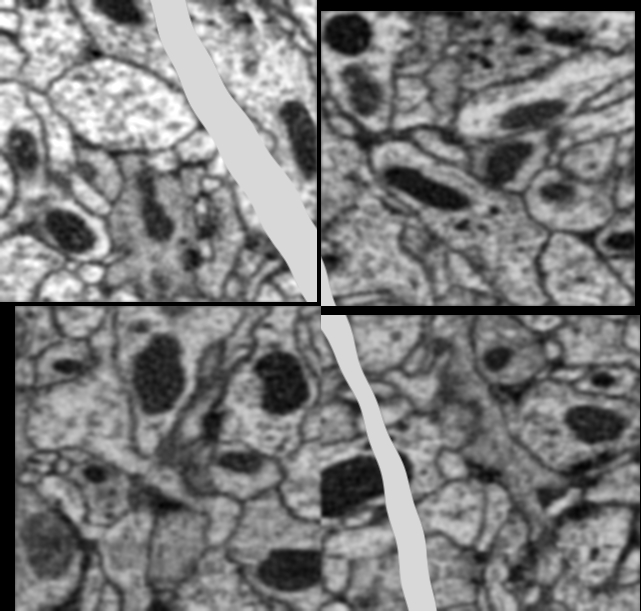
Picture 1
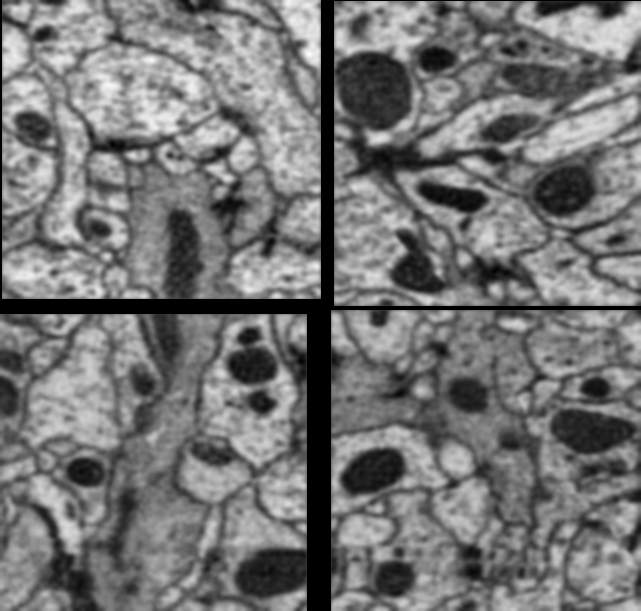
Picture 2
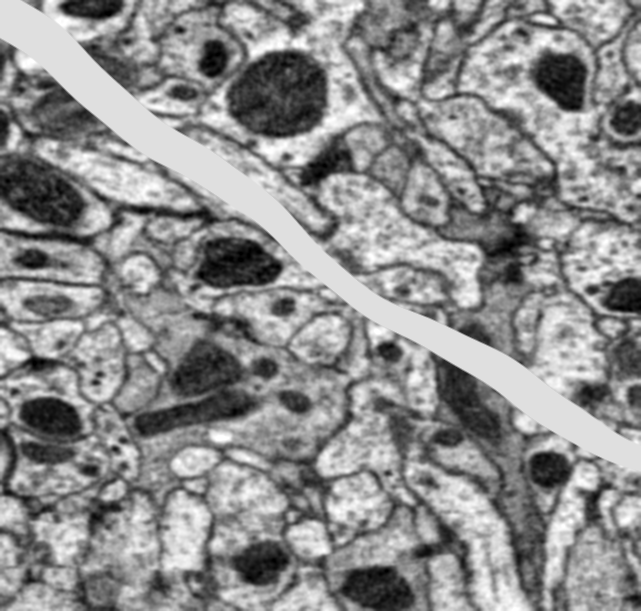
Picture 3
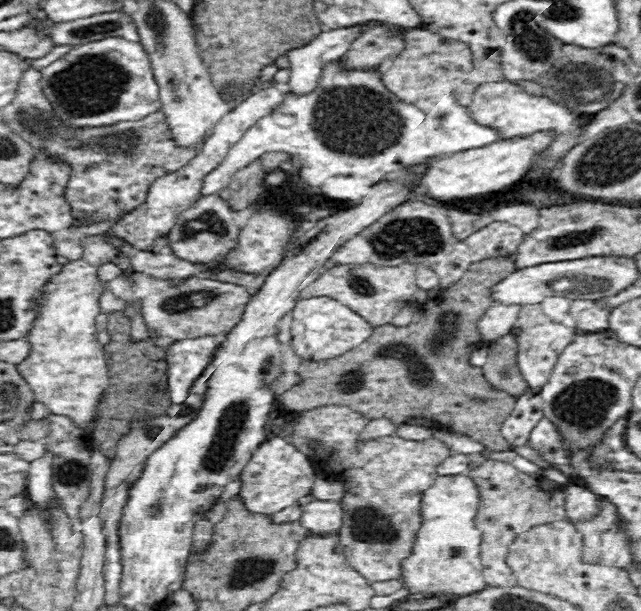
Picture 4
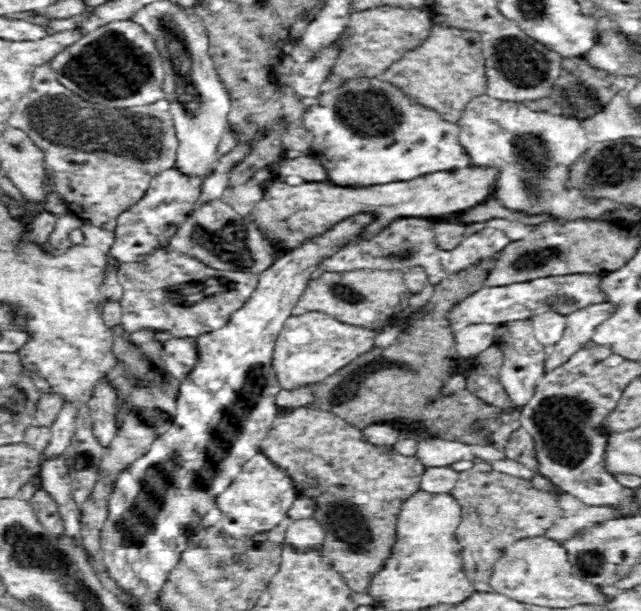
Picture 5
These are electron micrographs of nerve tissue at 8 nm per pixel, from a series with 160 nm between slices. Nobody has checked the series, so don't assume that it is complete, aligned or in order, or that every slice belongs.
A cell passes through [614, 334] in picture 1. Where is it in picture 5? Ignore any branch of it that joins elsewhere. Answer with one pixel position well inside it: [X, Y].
[524, 355]

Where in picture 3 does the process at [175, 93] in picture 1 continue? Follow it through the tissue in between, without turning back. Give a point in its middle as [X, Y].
[544, 78]

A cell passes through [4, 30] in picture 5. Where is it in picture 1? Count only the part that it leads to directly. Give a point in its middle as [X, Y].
[52, 33]

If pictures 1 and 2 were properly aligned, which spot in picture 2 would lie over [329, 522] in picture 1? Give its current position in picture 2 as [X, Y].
[356, 506]

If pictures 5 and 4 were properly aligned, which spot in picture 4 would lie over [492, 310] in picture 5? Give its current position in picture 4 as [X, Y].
[504, 298]

